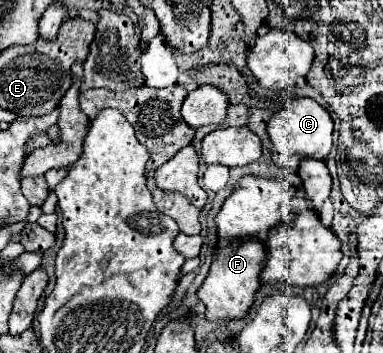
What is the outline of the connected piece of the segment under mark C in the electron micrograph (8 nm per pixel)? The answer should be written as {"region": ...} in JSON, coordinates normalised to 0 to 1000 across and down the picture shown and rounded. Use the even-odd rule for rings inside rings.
{"region":[[[773,278],[747,306],[726,312],[705,346],[700,346],[700,380],[705,380],[705,431],[710,453],[747,482],[773,487],[789,448],[825,448],[851,453],[867,419],[867,363],[872,346],[862,323],[815,278]]]}

